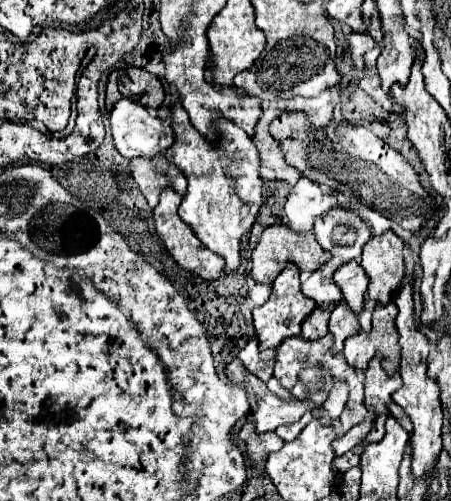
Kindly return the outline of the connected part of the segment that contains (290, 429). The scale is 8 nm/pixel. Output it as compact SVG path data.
M306 412L298 422L292 422L292 424L286 424L286 426L280 426L280 428L276 430L276 434L284 436L284 440L294 440L294 438L298 436L298 432L302 432L304 426L306 426L310 420L312 420L312 414Z

